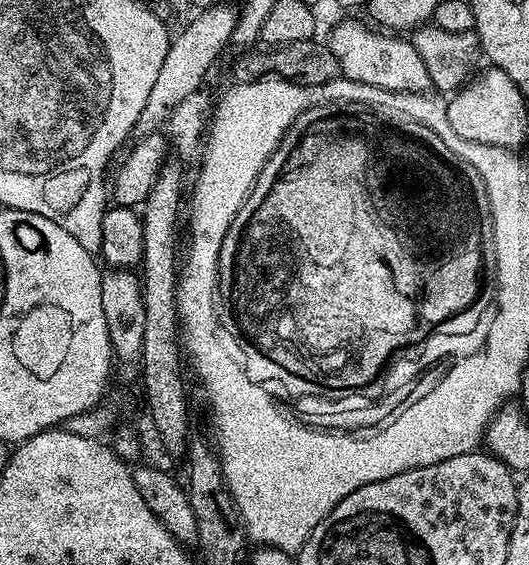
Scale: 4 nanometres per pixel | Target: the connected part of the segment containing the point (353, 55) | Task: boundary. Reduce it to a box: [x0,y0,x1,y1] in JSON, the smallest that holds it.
[329,21,430,93]

